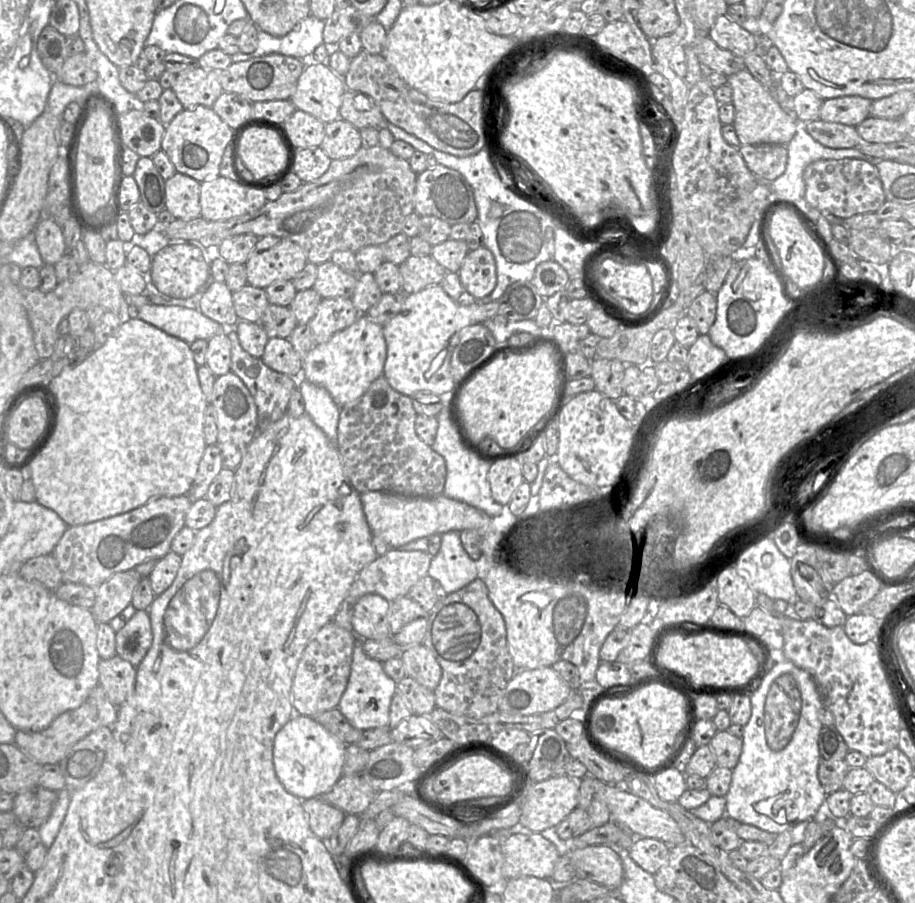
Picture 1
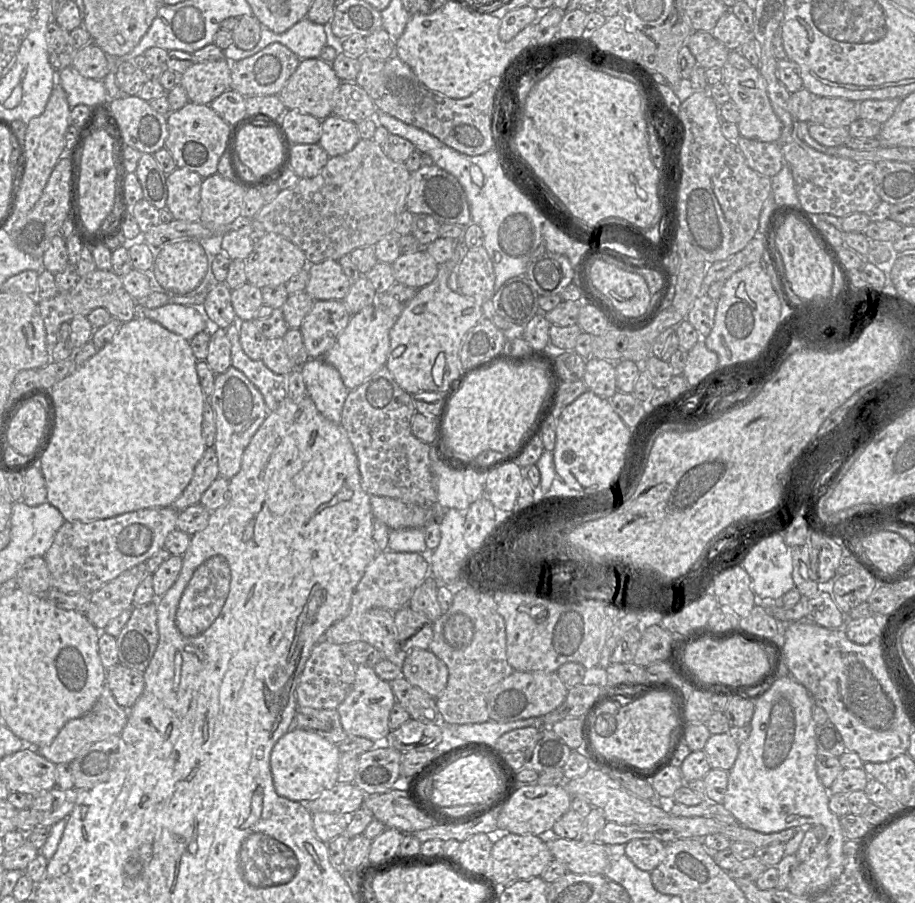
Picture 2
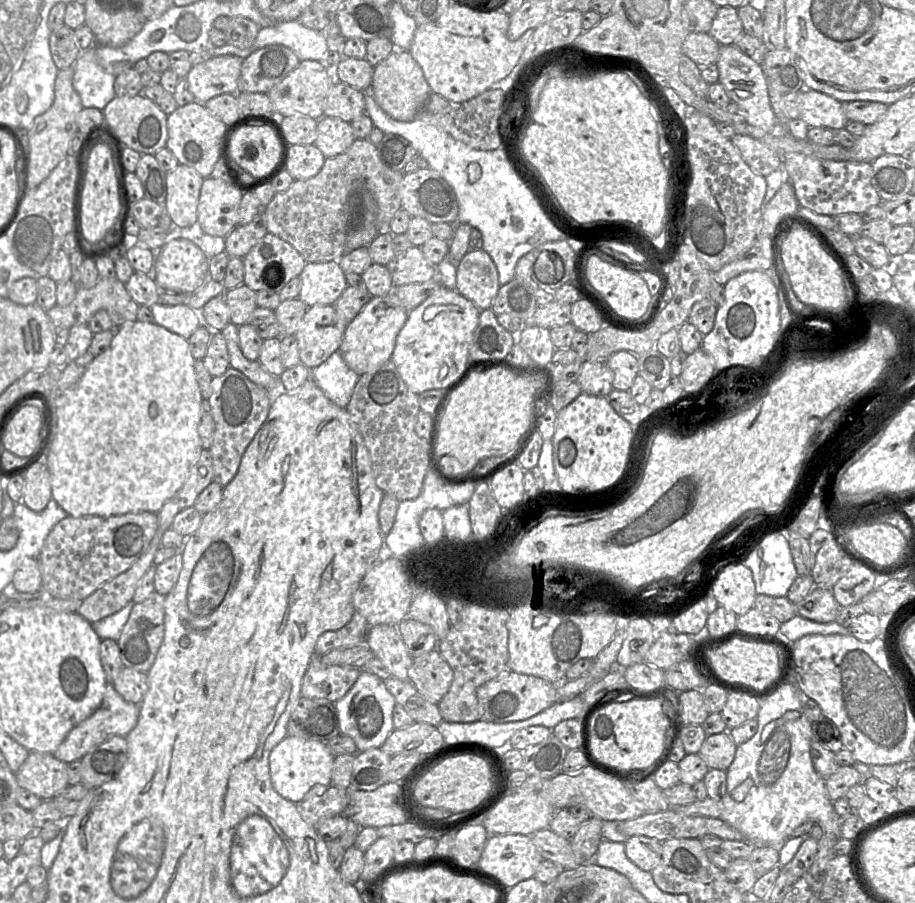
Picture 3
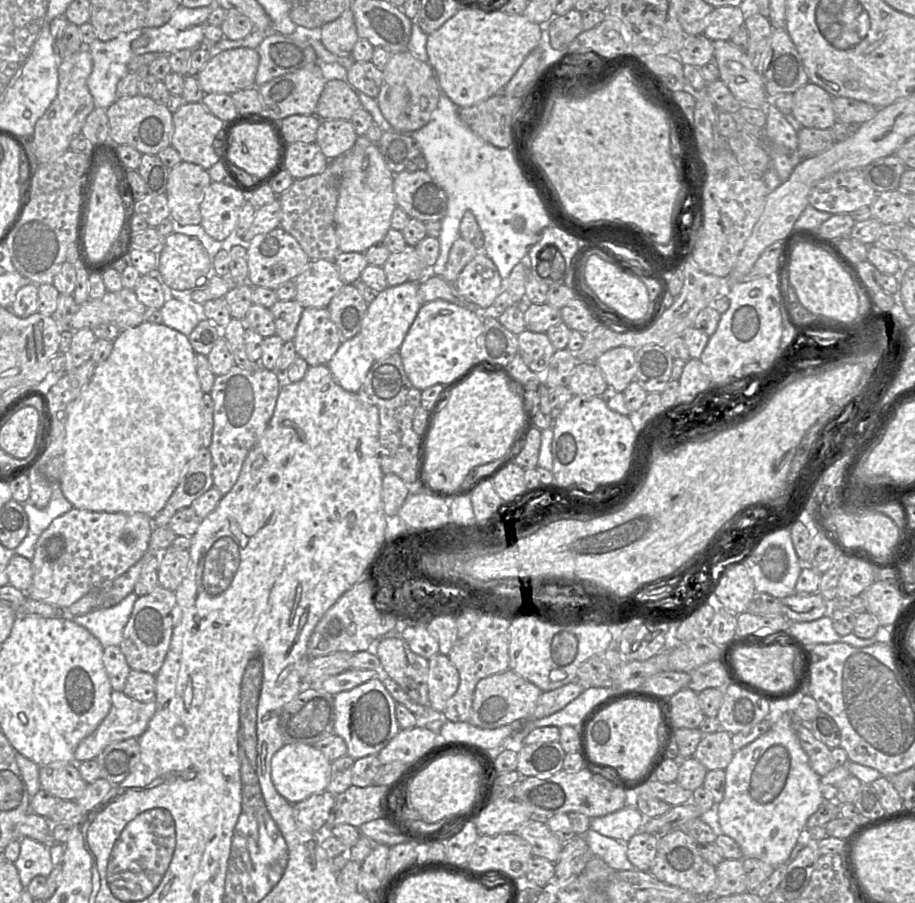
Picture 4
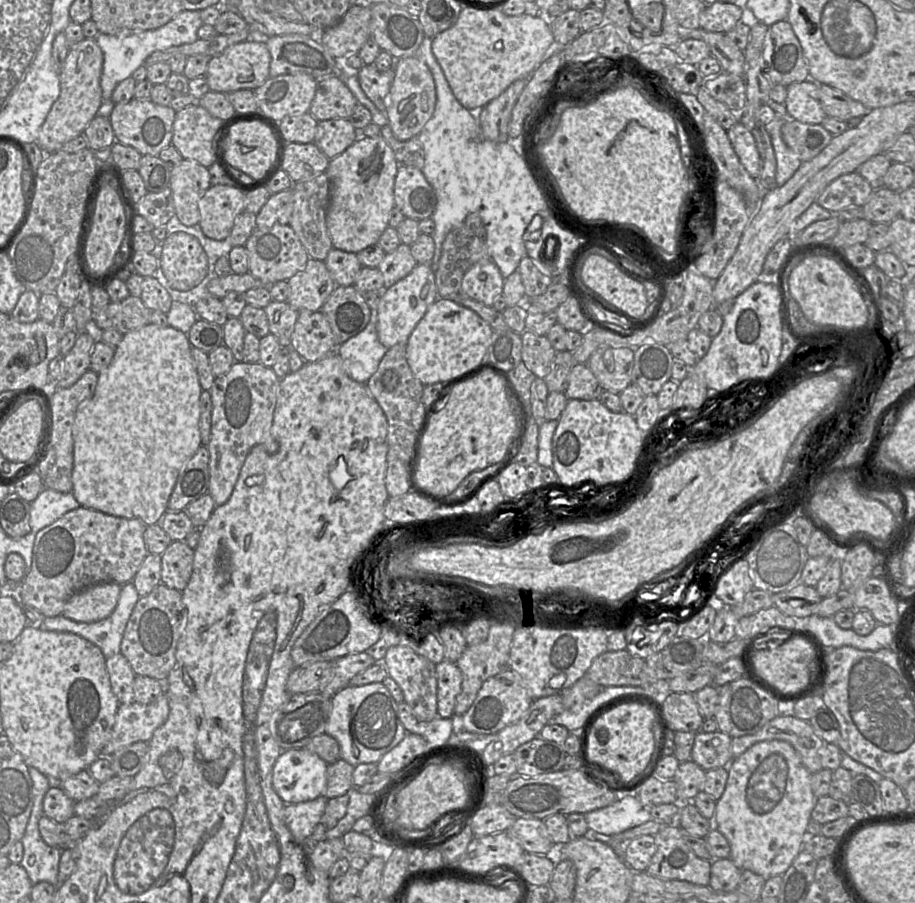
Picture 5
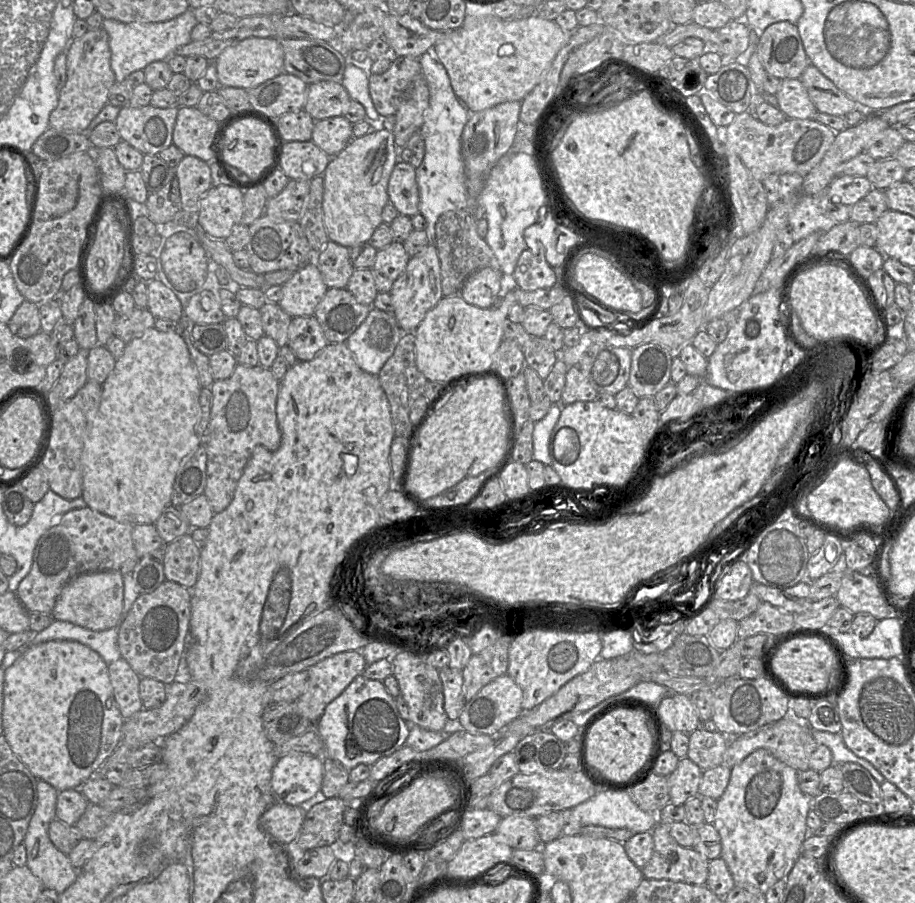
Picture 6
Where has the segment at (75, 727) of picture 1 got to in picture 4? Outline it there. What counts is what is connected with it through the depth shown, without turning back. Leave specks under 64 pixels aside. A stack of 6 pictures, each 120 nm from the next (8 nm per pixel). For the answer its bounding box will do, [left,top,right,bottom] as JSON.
[74,690,156,763]

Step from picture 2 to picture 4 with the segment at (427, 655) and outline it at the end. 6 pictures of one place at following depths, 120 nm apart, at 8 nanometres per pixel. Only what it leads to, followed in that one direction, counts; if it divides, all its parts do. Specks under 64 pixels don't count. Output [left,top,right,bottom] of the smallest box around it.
[428,653,459,713]

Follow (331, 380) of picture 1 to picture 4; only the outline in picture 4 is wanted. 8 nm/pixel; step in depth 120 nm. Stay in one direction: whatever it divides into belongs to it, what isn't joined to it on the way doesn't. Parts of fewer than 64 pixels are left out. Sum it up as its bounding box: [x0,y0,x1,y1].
[360,282,423,361]

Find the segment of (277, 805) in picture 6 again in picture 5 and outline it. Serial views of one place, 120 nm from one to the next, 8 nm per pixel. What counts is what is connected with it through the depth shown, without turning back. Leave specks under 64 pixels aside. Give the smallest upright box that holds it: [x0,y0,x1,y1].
[285,796,327,839]

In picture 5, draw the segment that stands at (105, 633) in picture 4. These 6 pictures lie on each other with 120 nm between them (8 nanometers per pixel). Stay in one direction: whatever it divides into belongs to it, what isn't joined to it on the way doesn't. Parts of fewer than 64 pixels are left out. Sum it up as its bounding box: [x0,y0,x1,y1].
[42,582,139,659]

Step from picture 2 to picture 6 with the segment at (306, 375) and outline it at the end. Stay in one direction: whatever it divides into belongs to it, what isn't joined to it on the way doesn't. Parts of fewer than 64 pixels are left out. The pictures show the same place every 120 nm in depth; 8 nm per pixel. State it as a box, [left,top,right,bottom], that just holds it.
[346,307,402,375]

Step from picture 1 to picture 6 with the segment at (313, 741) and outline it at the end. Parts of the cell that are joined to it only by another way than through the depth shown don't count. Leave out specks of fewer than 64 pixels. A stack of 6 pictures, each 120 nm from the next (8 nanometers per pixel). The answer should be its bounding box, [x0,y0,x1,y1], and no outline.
[271,753,323,806]

